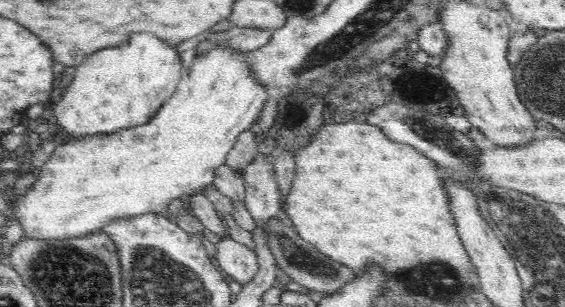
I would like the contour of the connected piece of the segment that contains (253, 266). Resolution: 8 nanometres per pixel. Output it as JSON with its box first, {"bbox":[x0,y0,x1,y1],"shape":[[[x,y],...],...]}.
{"bbox":[215,237,258,285],"shape":[[[231,237],[222,238],[215,245],[216,259],[220,265],[219,270],[228,274],[241,285],[249,283],[258,272],[258,258],[252,249],[238,244]]]}

